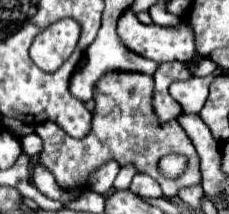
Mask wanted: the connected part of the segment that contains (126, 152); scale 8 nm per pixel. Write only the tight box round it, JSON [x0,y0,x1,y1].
[35,72,199,198]

